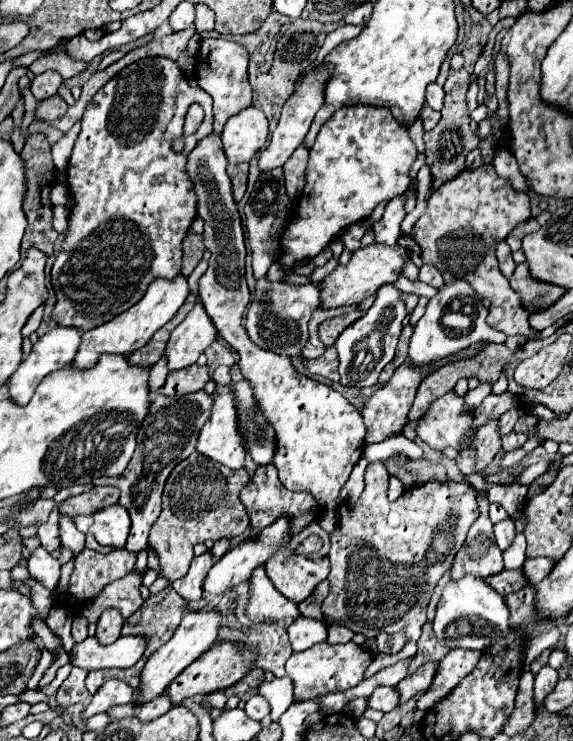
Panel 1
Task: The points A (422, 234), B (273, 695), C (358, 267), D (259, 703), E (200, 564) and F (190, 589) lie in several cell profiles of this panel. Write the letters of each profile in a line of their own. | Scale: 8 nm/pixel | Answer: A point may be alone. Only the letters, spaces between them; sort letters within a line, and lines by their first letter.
A
B
C
D
E F

